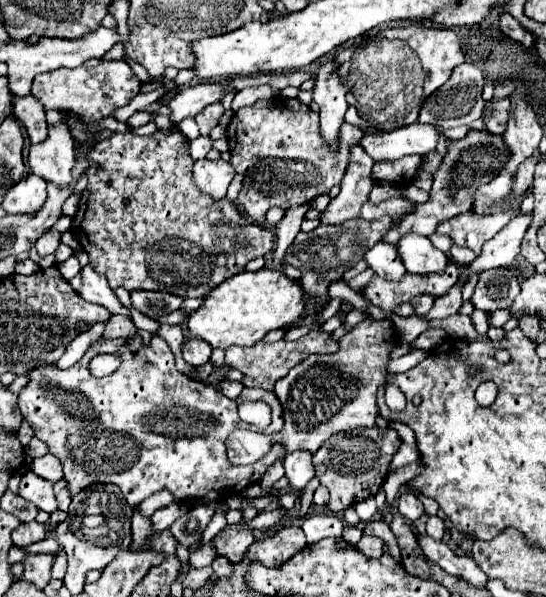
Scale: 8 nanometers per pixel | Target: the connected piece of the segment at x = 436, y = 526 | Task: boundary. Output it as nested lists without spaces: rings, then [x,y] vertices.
[[[438,515],[428,517],[428,523],[426,523],[426,533],[428,533],[430,537],[434,537],[436,541],[442,541],[442,539],[444,539],[444,521],[442,521]]]

